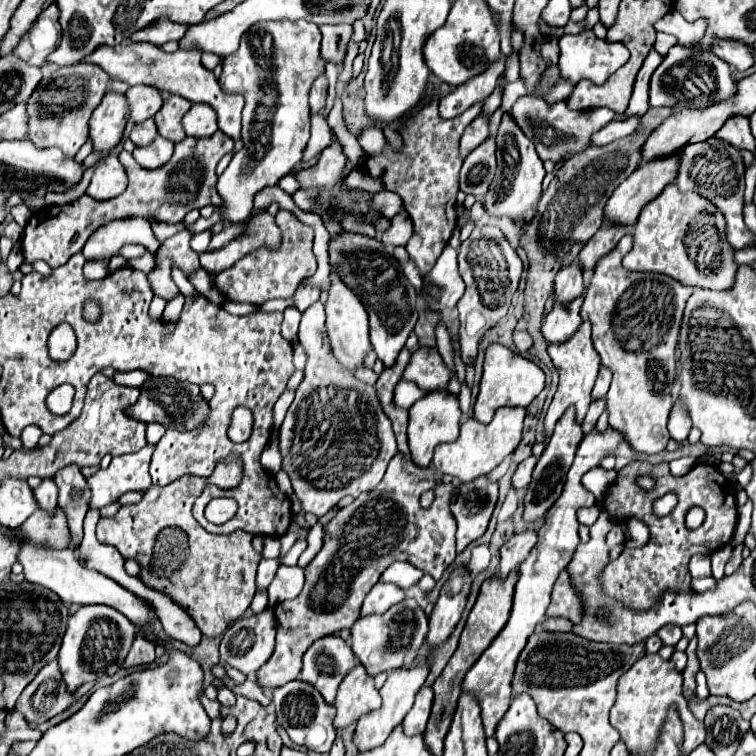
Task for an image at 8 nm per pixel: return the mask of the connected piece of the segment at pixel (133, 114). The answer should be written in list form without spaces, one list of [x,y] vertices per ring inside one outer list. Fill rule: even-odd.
[[[132,86],[126,92],[126,102],[130,108],[130,120],[134,124],[152,118],[162,108],[162,94],[154,86]]]

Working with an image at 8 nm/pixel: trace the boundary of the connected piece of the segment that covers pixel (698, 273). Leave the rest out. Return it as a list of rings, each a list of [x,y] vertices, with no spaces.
[[[676,184],[664,188],[662,194],[642,208],[634,226],[634,248],[624,256],[622,264],[626,270],[658,272],[690,286],[716,290],[730,288],[738,268],[732,260],[732,246],[726,240],[724,216],[696,192],[686,198]]]

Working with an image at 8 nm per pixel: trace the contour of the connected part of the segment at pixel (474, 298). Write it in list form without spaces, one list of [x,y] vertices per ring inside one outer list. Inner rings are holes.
[[[476,226],[470,238],[460,244],[458,264],[460,264],[460,276],[466,282],[466,292],[456,304],[458,314],[460,314],[458,318],[460,318],[462,360],[470,362],[476,358],[480,336],[488,328],[496,326],[508,314],[512,296],[520,282],[522,260],[498,226],[482,226],[482,228]]]

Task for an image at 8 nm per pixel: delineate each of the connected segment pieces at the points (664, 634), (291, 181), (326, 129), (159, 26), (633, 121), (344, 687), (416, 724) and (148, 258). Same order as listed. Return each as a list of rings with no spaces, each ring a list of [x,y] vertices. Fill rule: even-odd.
[[[664,626],[662,630],[658,630],[658,636],[660,636],[662,644],[674,646],[682,638],[682,630],[678,626]]]
[[[288,174],[280,179],[279,186],[290,195],[294,194],[294,192],[301,188],[299,182],[296,180],[296,177],[292,174]]]
[[[312,116],[312,134],[310,134],[310,140],[304,148],[302,162],[308,162],[316,154],[320,154],[328,146],[328,142],[332,142],[332,136],[330,136],[330,126],[328,126],[326,118],[324,116]]]
[[[162,18],[160,22],[154,22],[152,26],[146,26],[144,30],[138,30],[132,34],[130,40],[134,42],[150,42],[150,44],[164,44],[168,40],[180,40],[188,26],[180,26],[178,22],[168,22],[168,18]]]
[[[640,116],[624,118],[624,120],[612,120],[608,126],[604,126],[604,130],[600,130],[596,136],[592,136],[592,144],[604,146],[604,144],[610,144],[618,138],[624,138],[624,136],[632,134],[632,130],[636,130],[638,124],[640,124]]]
[[[356,664],[340,684],[338,696],[336,696],[336,718],[334,726],[342,730],[344,726],[356,722],[360,716],[364,716],[370,710],[376,710],[380,706],[382,698],[374,686],[374,678],[364,670],[364,666]]]
[[[422,686],[422,690],[416,694],[416,702],[412,706],[412,710],[406,714],[402,728],[404,734],[414,736],[414,734],[422,734],[430,716],[430,706],[432,706],[432,688]]]
[[[146,253],[142,258],[136,258],[136,260],[128,260],[128,266],[130,268],[140,268],[144,272],[150,272],[152,266],[156,265],[155,255],[151,253]]]

